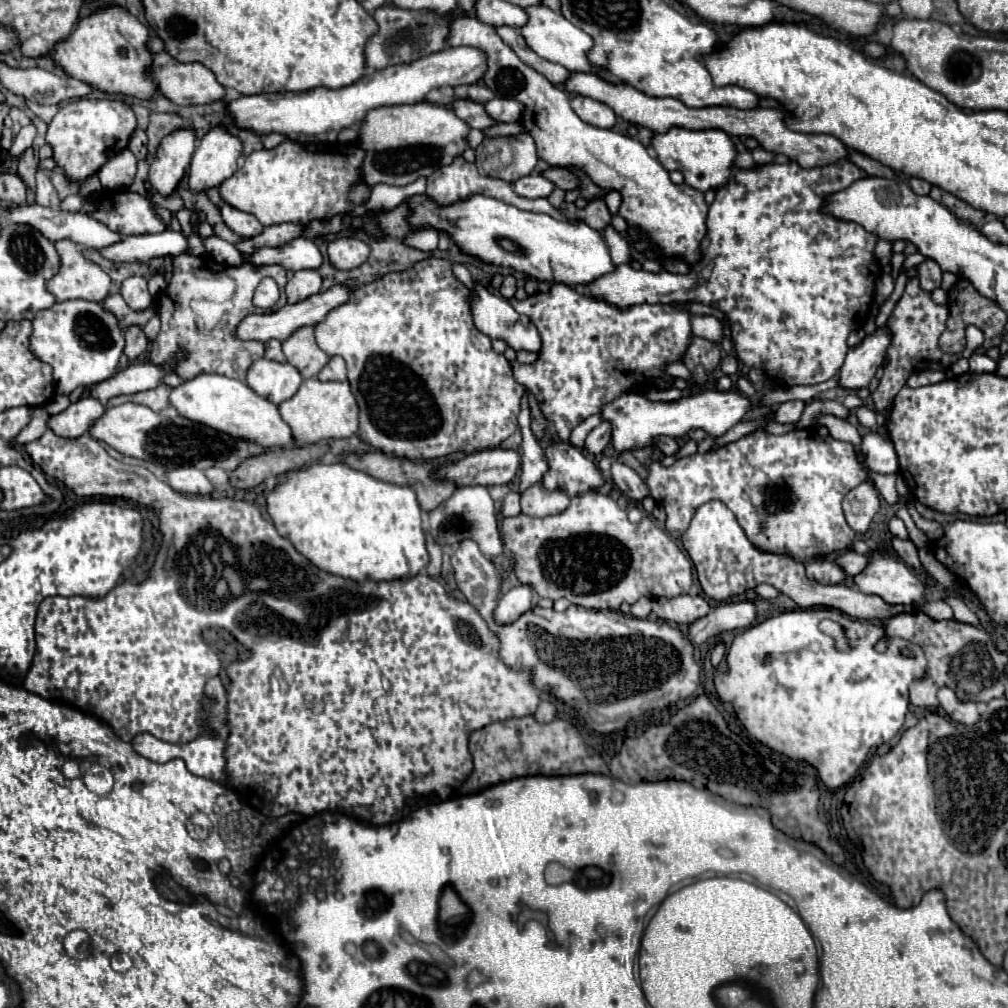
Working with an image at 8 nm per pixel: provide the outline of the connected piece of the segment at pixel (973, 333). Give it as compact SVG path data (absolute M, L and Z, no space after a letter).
M970 325L966 328L965 332L966 346L965 350L961 353L964 358L969 358L981 344L983 344L983 332L976 326Z

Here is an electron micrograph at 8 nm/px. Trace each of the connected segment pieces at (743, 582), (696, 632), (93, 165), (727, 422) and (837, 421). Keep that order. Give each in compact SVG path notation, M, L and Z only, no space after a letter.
M719 500L705 502L695 510L693 520L685 530L681 542L693 560L703 592L717 602L743 594L745 590L753 590L759 584L771 584L777 590L781 590L785 596L789 596L799 608L835 608L857 620L875 620L875 618L887 620L899 612L911 610L909 606L891 606L879 596L863 594L857 586L845 586L845 584L823 586L811 582L805 576L805 566L797 564L793 558L755 550L753 544L747 540L745 532L741 530L741 526L737 524L733 512Z
M735 602L735 604L723 604L713 608L707 616L695 620L689 624L689 642L693 646L703 644L707 638L713 638L715 634L721 634L725 630L735 628L747 628L755 620L755 606L751 602Z
M73 100L59 108L47 130L47 142L53 146L57 166L73 180L83 180L95 174L111 156L127 148L129 136L137 128L133 108L123 100Z
M701 390L697 394L685 396L677 402L671 404L655 404L645 400L639 392L627 392L621 394L619 398L615 398L615 402L609 402L603 408L603 418L611 422L613 426L613 446L617 452L623 450L633 450L633 448L641 448L651 444L653 438L657 436L671 436L671 438L679 438L683 434L687 434L689 430L701 428L705 430L709 436L717 438L721 434L725 434L731 426L735 426L737 422L743 420L743 416L753 408L753 402L743 396L741 392L719 392L719 390Z
M823 414L815 420L815 426L825 426L829 430L829 434L836 440L845 440L845 442L851 442L855 448L861 446L861 436L857 432L855 426L851 426L849 422L845 422L844 419L831 416L831 414Z

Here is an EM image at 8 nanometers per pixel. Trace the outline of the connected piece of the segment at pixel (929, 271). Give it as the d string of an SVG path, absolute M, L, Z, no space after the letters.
M923 260L921 264L915 266L915 270L917 270L919 286L923 290L931 292L931 290L935 290L935 288L941 286L941 274L943 272L941 272L941 268L939 268L939 264L935 260Z

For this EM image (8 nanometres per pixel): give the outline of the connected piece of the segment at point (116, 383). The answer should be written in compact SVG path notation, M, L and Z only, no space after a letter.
M179 348L173 358L169 358L163 364L153 364L153 362L135 362L129 364L127 368L121 368L115 376L97 382L89 394L91 398L95 398L97 402L107 404L109 398L113 396L123 396L123 394L137 394L137 392L145 392L145 390L153 390L155 386L159 386L163 382L163 378L167 374L175 374L179 362L183 362L187 358L187 350Z

